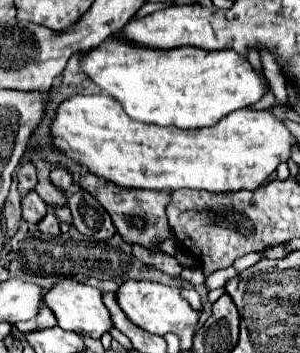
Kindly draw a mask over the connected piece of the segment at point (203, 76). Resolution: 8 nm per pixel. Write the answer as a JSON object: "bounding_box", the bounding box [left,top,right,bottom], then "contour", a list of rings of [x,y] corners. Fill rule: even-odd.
{"bounding_box":[82,37,268,129],"contour":[[[110,37],[94,51],[82,55],[82,69],[96,85],[120,101],[134,121],[172,125],[178,129],[216,125],[228,113],[258,103],[268,91],[268,81],[260,71],[256,71],[244,55],[232,49],[208,51],[178,47],[158,51]]]}

